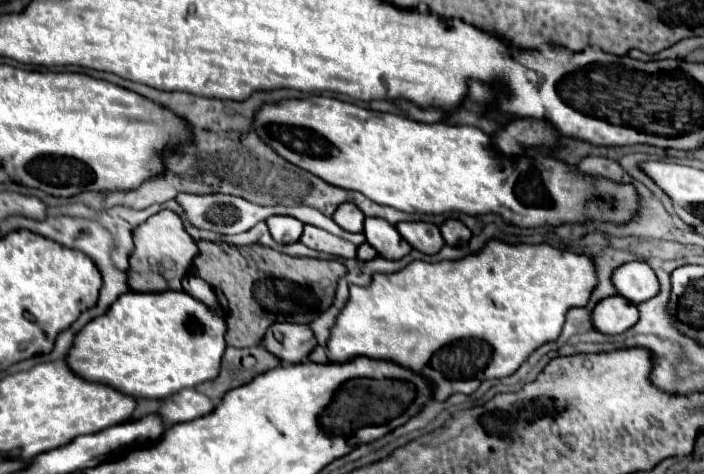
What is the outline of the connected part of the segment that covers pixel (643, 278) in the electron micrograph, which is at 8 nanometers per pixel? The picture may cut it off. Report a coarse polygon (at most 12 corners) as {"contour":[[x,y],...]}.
{"contour":[[647,262],[613,270],[613,286],[633,304],[653,298],[659,282]]}

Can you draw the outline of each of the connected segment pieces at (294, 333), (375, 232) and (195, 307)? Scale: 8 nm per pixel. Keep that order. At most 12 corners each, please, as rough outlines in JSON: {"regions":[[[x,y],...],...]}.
{"regions":[[[273,324],[259,342],[281,364],[315,348],[309,326]],[[381,218],[365,220],[365,238],[389,260],[411,246],[395,226]],[[127,292],[75,336],[83,380],[163,400],[215,380],[223,316]]]}

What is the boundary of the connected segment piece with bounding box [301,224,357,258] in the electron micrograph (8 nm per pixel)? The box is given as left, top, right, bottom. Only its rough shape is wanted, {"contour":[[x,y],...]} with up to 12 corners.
{"contour":[[305,226],[301,242],[313,250],[355,258],[357,246],[317,226]]}

